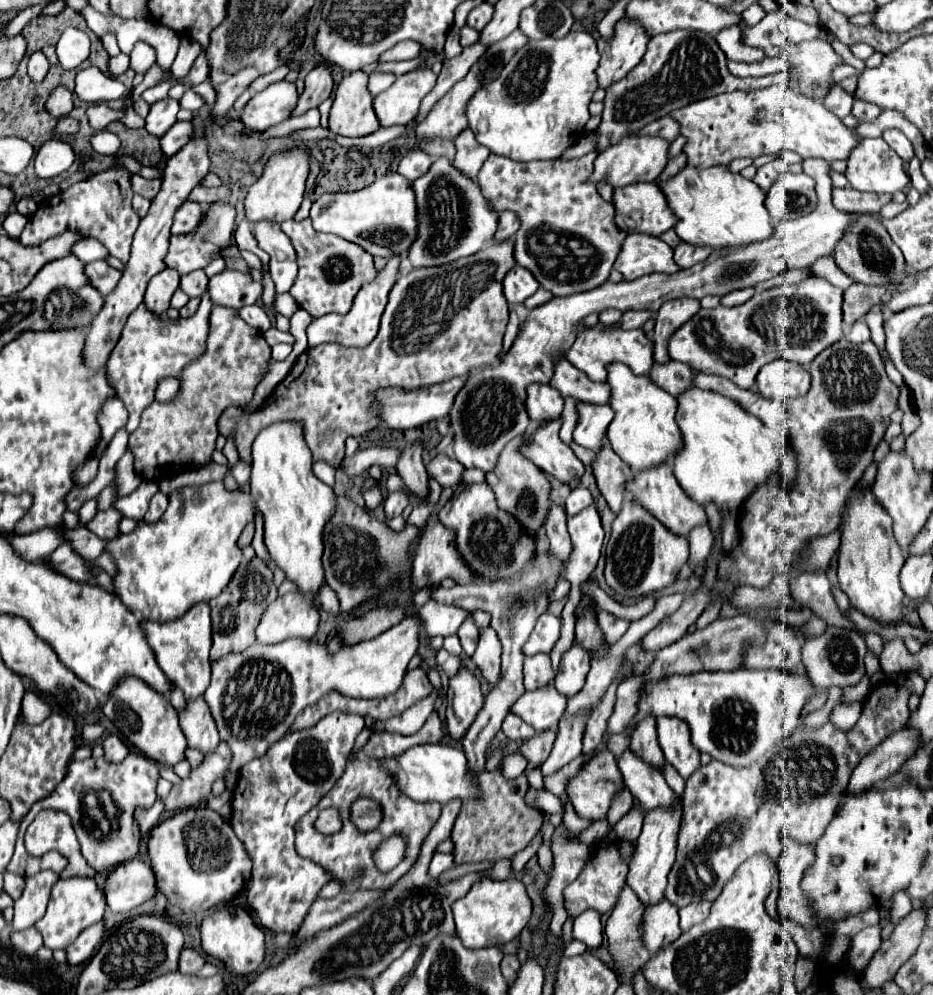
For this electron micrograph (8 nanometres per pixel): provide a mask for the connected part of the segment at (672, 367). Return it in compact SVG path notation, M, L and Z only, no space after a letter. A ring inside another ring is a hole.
M669 362L669 364L655 364L649 372L651 380L659 384L663 390L667 390L671 396L681 396L685 390L693 388L693 374L695 370L681 362Z

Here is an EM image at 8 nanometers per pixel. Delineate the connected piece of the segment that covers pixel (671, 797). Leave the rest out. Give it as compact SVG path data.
M629 748L623 752L623 756L617 758L617 766L623 772L625 786L635 798L639 798L645 812L657 806L671 806L677 800L675 792L667 788L663 774L657 768L651 768L647 762L639 760Z

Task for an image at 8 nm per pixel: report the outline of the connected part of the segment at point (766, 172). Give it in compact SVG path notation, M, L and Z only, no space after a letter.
M775 158L773 162L757 168L757 174L755 174L753 182L755 182L761 190L767 192L767 190L771 188L771 184L777 180L777 176L779 176L781 172L785 172L785 170L787 170L787 164L785 164L781 158Z

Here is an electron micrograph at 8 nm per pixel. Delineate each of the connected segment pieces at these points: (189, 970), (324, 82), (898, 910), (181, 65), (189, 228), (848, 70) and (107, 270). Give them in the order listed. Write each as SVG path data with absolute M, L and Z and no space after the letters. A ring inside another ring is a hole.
M185 948L181 952L181 958L179 958L179 972L183 972L183 974L195 974L195 972L199 972L203 968L203 964L205 964L205 960L195 950Z
M321 64L315 70L311 70L305 78L305 90L297 100L295 112L291 116L301 116L311 108L317 108L325 98L329 98L333 92L333 76L329 66Z
M896 893L890 907L892 923L896 926L899 921L912 911L911 899L906 893Z
M179 36L179 52L173 62L173 74L177 78L185 76L201 52L203 52L201 44L195 44L195 40L187 40L187 36Z
M187 200L175 212L175 222L173 222L171 232L173 234L187 234L187 232L193 232L201 222L203 222L203 210L201 210L201 206L197 202Z
M844 64L834 69L832 76L835 82L839 83L843 78L859 76L859 72L851 65Z
M97 260L85 266L85 276L87 280L91 280L91 286L95 286L97 292L101 292L101 296L107 296L119 282L121 272L111 268L105 260Z

